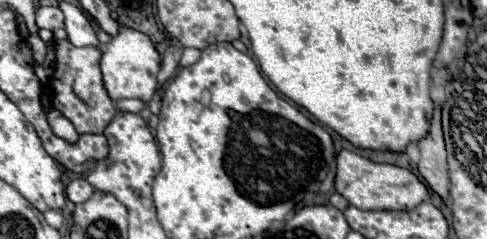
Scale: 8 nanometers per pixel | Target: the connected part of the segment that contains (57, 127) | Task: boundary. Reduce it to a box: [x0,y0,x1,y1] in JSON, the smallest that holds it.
[48,108,78,144]

